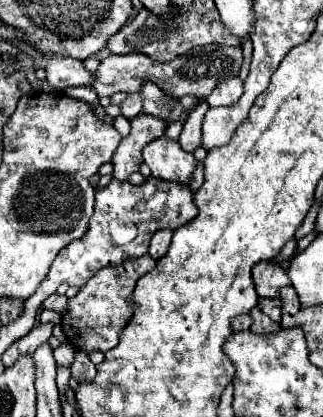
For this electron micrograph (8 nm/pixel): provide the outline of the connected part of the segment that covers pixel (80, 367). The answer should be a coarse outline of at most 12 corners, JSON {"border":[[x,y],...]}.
{"border":[[76,354],[70,366],[76,382],[92,382],[96,366],[88,356]]}

